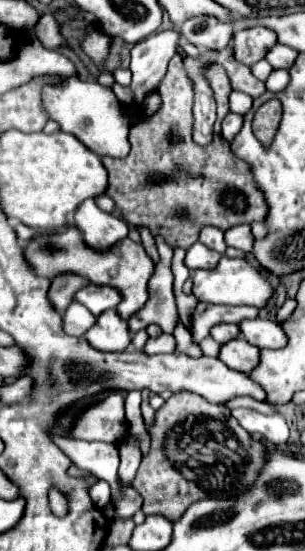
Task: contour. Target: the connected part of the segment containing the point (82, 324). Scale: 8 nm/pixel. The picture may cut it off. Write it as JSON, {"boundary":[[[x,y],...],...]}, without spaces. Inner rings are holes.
{"boundary":[[[71,303],[69,309],[63,313],[63,325],[67,333],[75,337],[83,337],[95,323],[97,323],[97,317],[79,303]]]}

